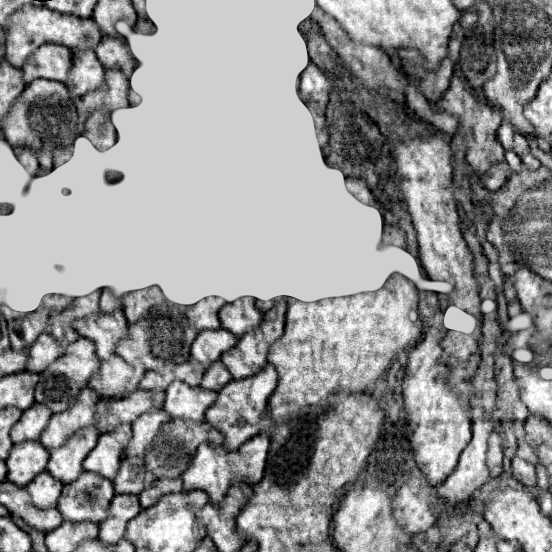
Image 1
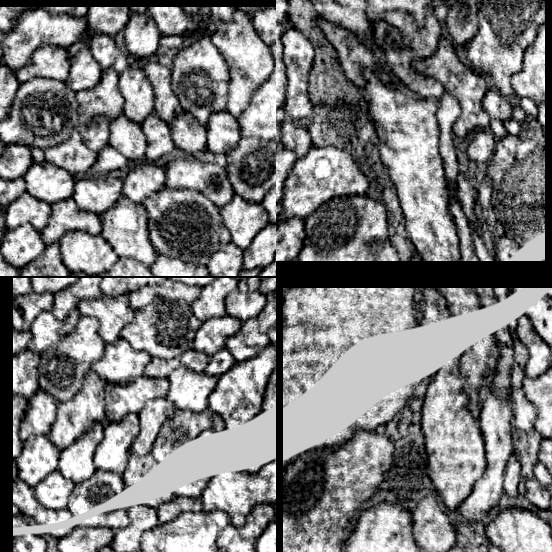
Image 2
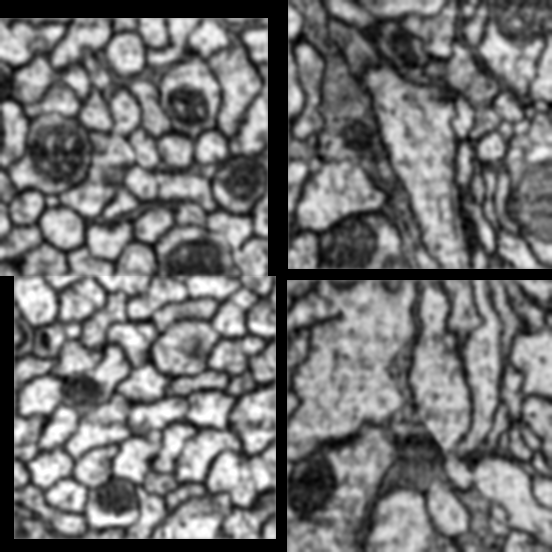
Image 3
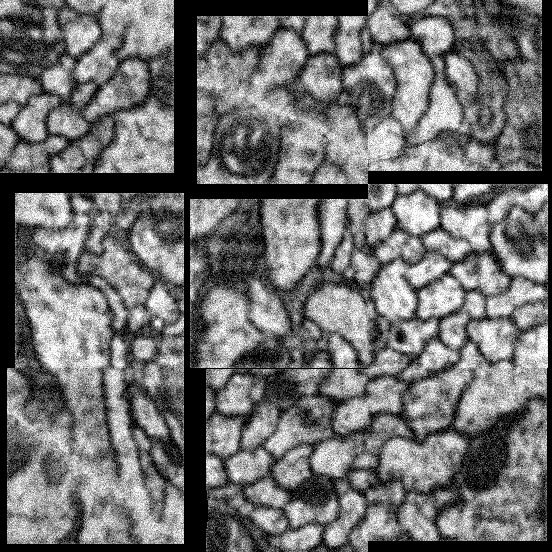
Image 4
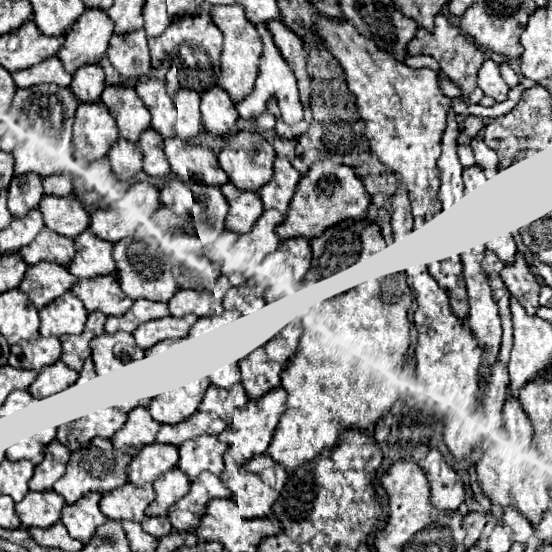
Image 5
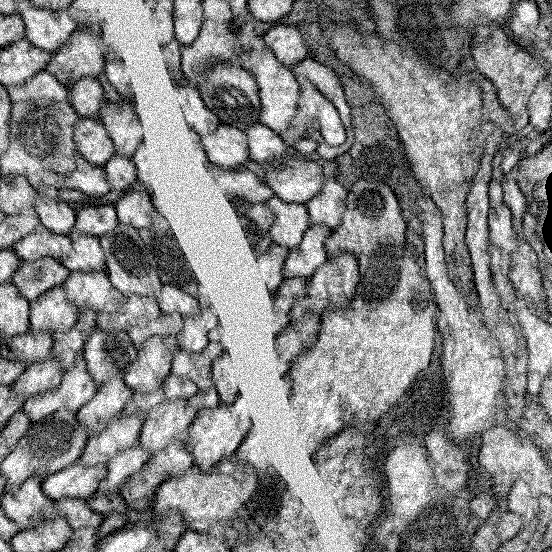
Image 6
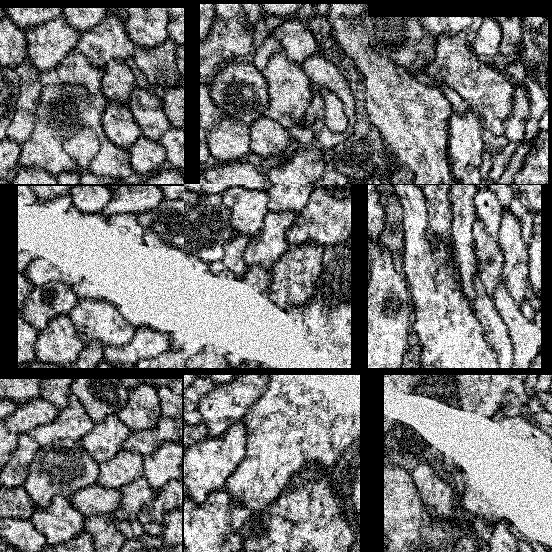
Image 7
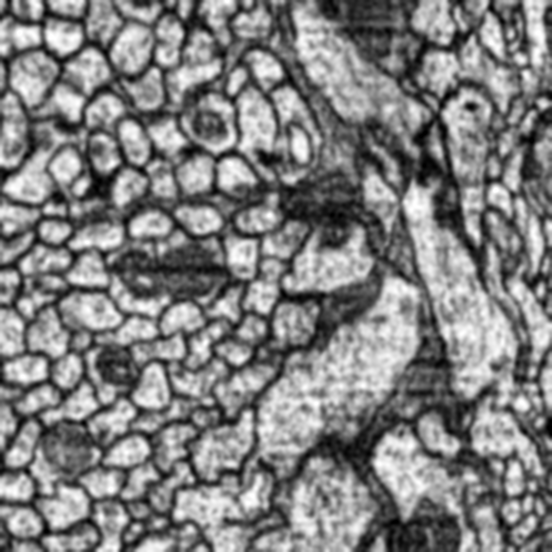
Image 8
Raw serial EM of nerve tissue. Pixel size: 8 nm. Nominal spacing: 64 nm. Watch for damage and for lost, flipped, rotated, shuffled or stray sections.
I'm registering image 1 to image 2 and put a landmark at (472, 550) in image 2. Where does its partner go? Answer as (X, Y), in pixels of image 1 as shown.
(457, 520)

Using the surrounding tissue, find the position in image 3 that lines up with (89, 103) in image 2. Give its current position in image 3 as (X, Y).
(99, 141)

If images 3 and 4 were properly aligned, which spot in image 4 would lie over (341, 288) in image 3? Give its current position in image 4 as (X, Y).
(169, 99)

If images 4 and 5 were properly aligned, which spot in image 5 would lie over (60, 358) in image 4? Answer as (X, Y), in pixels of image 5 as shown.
(391, 143)

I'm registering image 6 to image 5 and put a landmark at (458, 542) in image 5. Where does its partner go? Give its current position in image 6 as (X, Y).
(460, 529)

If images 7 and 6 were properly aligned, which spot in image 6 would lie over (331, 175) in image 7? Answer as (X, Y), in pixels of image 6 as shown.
(332, 190)

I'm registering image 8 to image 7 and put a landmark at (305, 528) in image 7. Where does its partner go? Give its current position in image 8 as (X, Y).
(330, 489)

